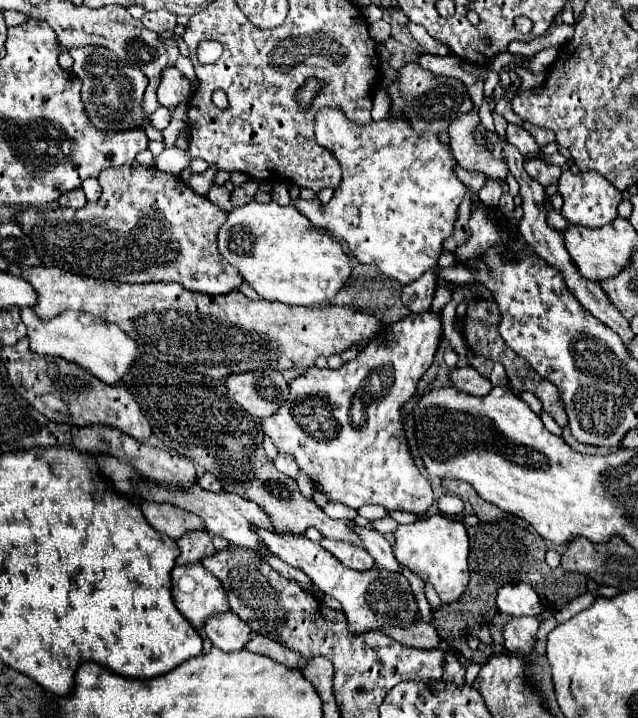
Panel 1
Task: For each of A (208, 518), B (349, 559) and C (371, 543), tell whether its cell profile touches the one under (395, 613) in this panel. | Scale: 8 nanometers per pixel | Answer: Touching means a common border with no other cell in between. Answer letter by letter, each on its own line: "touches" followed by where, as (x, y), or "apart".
A: touches (261, 536)
B: touches (341, 562)
C: touches (387, 569)

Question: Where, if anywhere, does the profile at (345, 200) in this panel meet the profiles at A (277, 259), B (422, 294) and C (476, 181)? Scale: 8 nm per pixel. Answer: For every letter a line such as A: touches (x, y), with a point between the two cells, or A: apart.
A: touches (316, 225)
B: touches (419, 277)
C: touches (458, 177)

